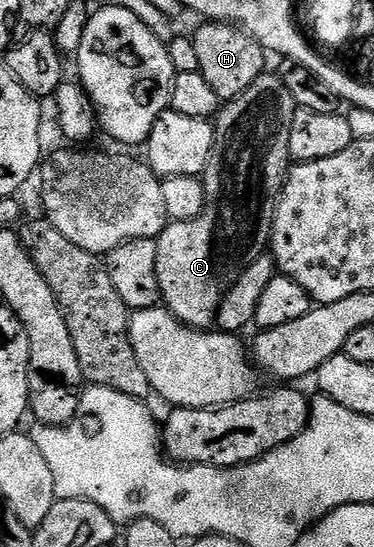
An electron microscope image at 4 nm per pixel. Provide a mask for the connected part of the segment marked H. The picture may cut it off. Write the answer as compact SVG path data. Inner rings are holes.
M203 22L199 29L193 33L196 46L198 69L213 86L220 101L226 102L237 99L259 76L264 75L263 56L265 49L258 40L252 38L246 31L240 30L236 25L226 22Z

